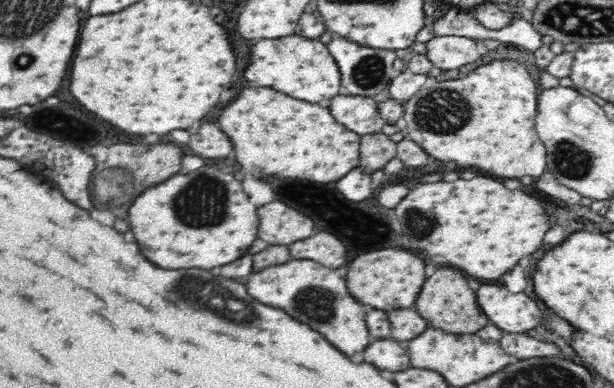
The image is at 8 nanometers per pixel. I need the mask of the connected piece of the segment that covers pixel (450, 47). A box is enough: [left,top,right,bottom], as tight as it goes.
[426,36,488,70]

